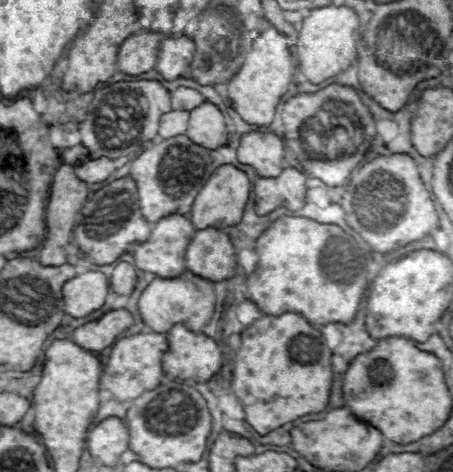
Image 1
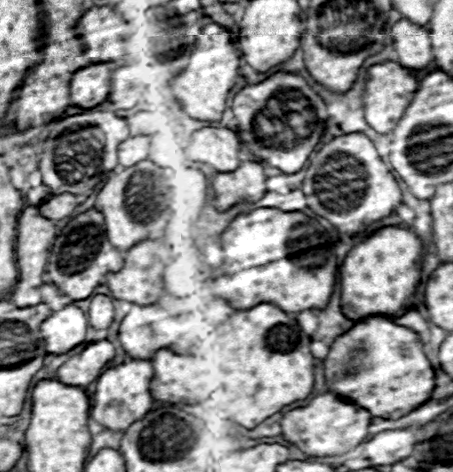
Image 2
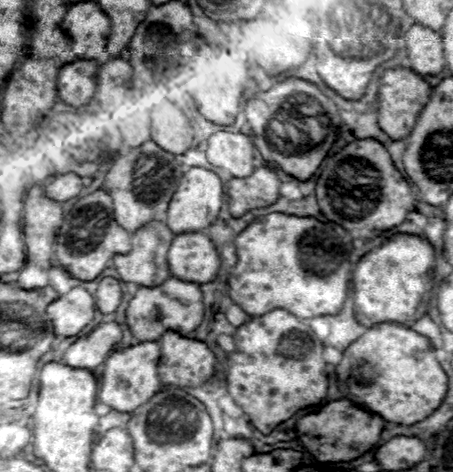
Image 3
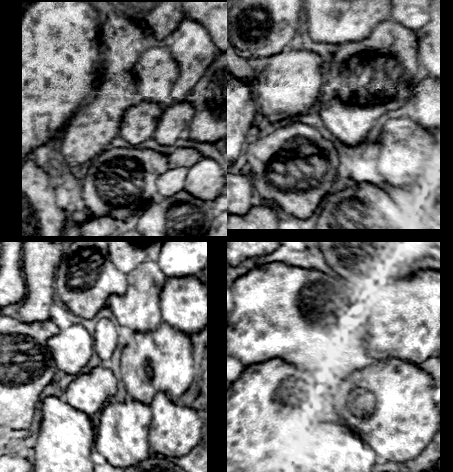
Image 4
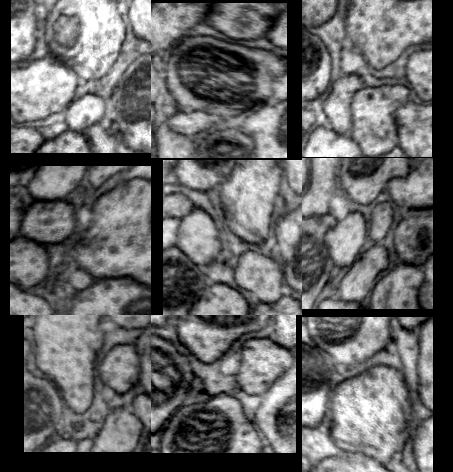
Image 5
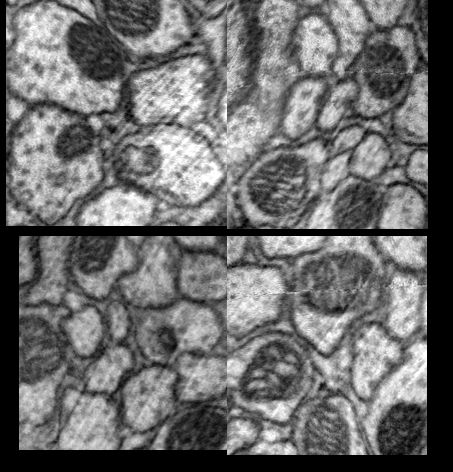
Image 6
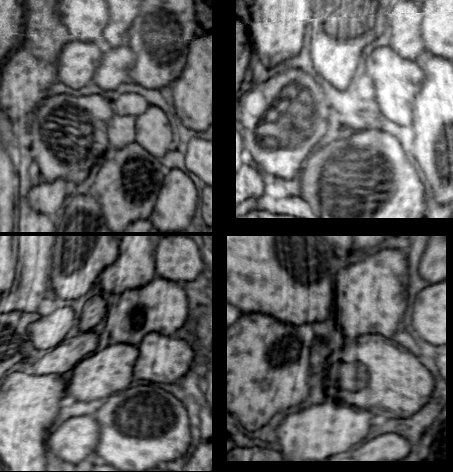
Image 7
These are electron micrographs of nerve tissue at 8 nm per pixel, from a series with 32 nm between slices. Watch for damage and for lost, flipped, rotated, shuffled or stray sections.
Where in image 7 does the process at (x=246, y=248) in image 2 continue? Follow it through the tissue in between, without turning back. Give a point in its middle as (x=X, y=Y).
(x=280, y=269)

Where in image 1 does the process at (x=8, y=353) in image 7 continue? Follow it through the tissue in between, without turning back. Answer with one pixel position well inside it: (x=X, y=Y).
(x=19, y=310)

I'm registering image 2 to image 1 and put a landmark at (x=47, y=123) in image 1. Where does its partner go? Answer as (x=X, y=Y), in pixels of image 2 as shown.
(x=7, y=166)

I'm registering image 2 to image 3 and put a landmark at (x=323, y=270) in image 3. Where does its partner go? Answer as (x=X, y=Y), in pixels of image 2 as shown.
(x=309, y=265)

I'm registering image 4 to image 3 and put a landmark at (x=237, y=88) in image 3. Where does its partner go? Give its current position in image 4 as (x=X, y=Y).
(x=241, y=135)

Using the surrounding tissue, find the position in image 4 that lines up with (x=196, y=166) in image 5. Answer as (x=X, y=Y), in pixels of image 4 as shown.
(x=211, y=121)

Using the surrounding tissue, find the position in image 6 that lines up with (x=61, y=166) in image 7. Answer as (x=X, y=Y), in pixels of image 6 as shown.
(x=268, y=215)

